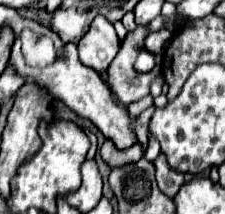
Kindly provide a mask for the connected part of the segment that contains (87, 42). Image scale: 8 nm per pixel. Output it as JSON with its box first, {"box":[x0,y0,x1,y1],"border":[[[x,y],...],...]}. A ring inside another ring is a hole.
{"box":[78,16,120,72],"border":[[[96,16],[92,20],[90,30],[78,42],[80,60],[98,72],[102,72],[110,66],[110,62],[114,60],[118,50],[120,50],[120,38],[118,38],[114,26],[102,16]]]}

